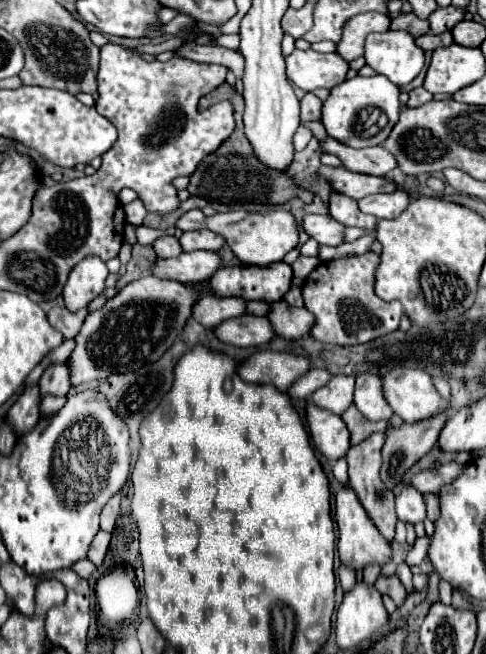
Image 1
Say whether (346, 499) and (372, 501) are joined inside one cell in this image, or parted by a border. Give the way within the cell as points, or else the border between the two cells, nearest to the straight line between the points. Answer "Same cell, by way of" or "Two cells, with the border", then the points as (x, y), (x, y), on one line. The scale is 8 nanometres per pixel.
Two cells, with the border (350, 486), (357, 494), (368, 516), (374, 521), (376, 528), (383, 534), (383, 537), (392, 542)

